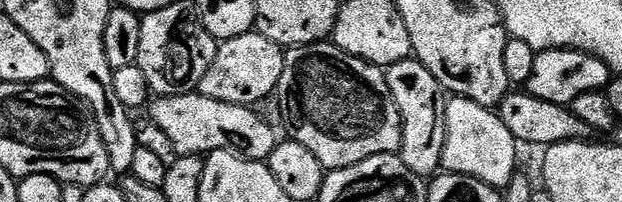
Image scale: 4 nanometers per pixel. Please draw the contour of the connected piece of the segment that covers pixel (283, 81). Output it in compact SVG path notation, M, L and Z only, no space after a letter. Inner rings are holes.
M334 42L303 44L300 48L286 49L283 57L281 78L279 79L279 85L275 87L274 95L277 97L277 103L281 110L281 118L283 119L282 131L284 133L287 132L286 135L290 137L290 139L301 142L301 146L305 146L305 150L313 150L317 162L321 162L324 169L334 170L336 168L348 168L370 156L385 154L386 152L395 154L399 151L401 138L403 137L403 119L399 117L399 111L393 102L393 98L387 93L387 78L384 69L377 67L376 64L365 62L345 50L341 50Z

